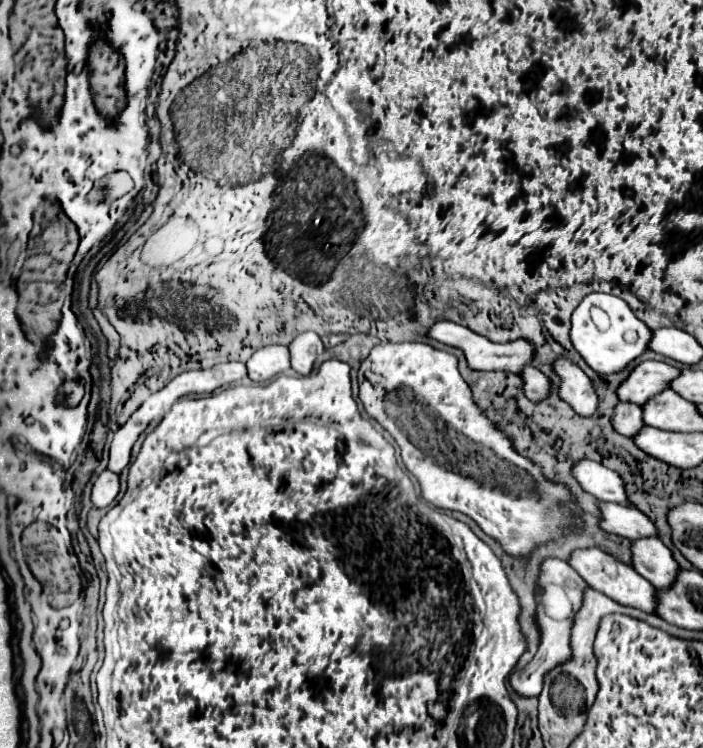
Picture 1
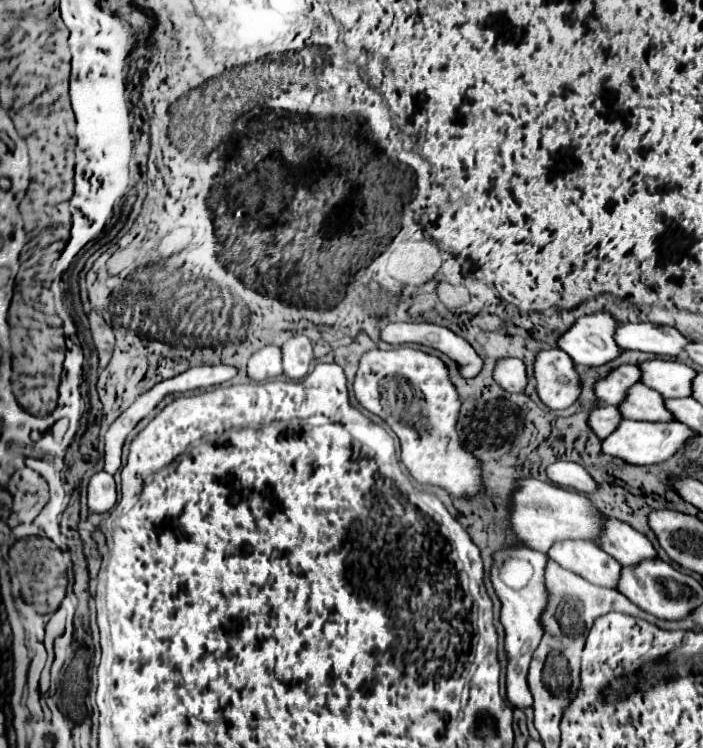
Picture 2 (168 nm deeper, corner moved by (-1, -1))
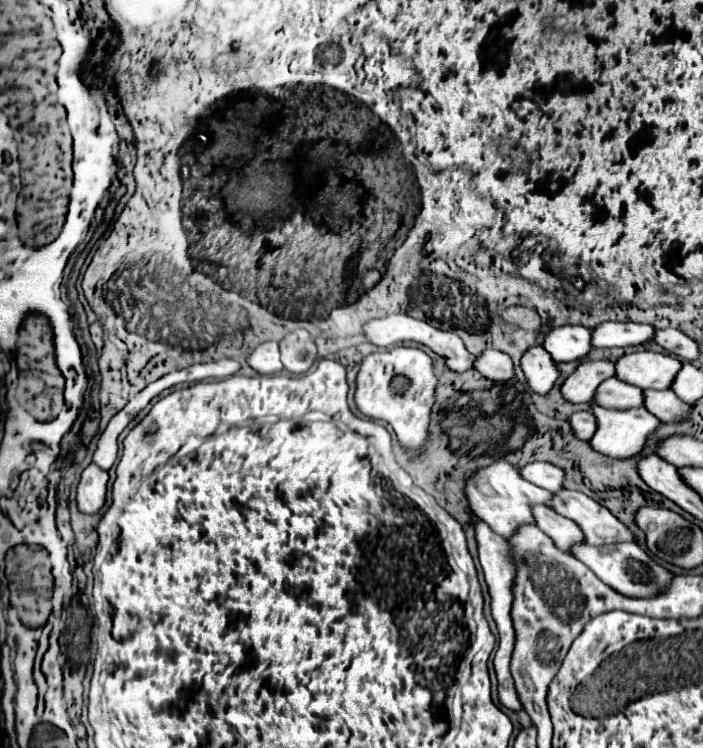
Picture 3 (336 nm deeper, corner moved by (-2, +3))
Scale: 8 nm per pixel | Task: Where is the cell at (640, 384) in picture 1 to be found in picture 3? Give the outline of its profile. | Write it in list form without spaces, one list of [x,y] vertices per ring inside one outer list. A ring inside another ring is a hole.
[[[587,360],[581,362],[575,372],[565,378],[561,386],[561,394],[571,404],[591,402],[597,386],[613,376],[613,362],[609,360]]]

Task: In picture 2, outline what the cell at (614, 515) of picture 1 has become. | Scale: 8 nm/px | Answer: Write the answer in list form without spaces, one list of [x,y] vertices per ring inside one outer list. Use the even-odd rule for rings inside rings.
[[[524,478],[514,494],[512,526],[518,540],[532,550],[548,552],[548,548],[560,540],[596,540],[604,532],[604,522],[606,516],[590,502],[588,496],[540,482],[536,478]]]

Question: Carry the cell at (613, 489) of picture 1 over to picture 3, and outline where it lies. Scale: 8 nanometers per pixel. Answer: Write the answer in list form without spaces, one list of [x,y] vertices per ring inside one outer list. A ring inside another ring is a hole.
[[[531,462],[523,468],[519,468],[519,474],[527,482],[531,482],[539,488],[545,488],[549,492],[557,492],[563,488],[563,470],[549,462]]]

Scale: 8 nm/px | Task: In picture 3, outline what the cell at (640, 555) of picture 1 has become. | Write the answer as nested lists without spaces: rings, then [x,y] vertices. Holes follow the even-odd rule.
[[[563,488],[553,494],[547,506],[563,518],[573,520],[583,530],[585,542],[593,546],[633,542],[633,534],[629,532],[629,528],[625,528],[605,506],[581,492]]]

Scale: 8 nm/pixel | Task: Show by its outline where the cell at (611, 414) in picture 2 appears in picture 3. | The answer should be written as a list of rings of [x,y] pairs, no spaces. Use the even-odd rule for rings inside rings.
[[[575,412],[571,418],[569,418],[569,424],[573,428],[573,436],[579,438],[579,440],[589,440],[593,436],[593,430],[595,430],[595,420],[593,420],[593,414],[589,412]]]

